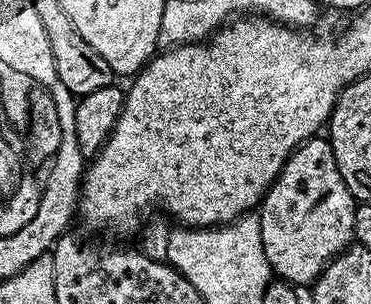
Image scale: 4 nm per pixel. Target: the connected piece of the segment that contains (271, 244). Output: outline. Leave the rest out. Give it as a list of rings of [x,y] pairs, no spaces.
[[[315,137],[307,139],[295,149],[282,167],[282,172],[267,190],[260,204],[260,233],[264,241],[264,253],[270,262],[271,272],[279,280],[291,285],[298,283],[313,284],[318,274],[336,258],[341,251],[351,246],[354,239],[354,195],[344,185],[344,177],[340,177],[340,169],[336,165],[336,157],[332,153],[329,138]]]

